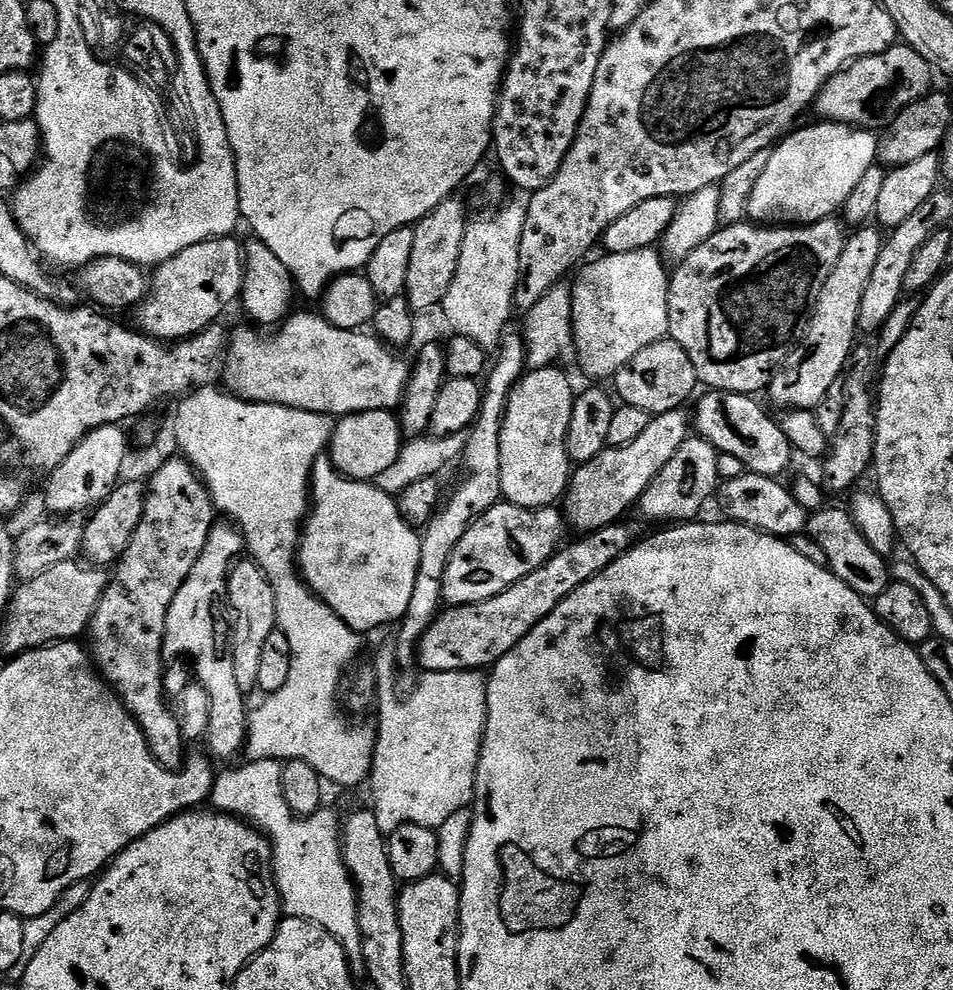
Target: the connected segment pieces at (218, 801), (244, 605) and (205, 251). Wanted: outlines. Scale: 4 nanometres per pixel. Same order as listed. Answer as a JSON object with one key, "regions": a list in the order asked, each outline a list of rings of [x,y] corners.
{"regions":[[[[248,760],[229,772],[224,772],[212,781],[210,804],[215,811],[226,816],[235,816],[255,826],[270,841],[272,874],[276,877],[276,889],[280,895],[280,907],[284,916],[297,916],[303,920],[314,922],[326,930],[341,944],[348,955],[349,965],[353,969],[363,969],[362,944],[358,930],[358,910],[356,909],[356,887],[352,885],[344,859],[340,853],[340,833],[342,820],[338,815],[321,807],[313,816],[295,816],[286,806],[286,798],[282,798],[282,764],[278,760]]],[[[244,558],[232,565],[232,571],[228,573],[226,604],[231,609],[230,651],[234,662],[234,679],[238,682],[238,690],[252,694],[257,691],[260,655],[266,638],[270,638],[270,634],[277,631],[274,590],[255,560]]],[[[235,235],[218,236],[214,240],[198,242],[194,246],[186,246],[186,250],[174,254],[165,264],[159,265],[159,267],[151,273],[148,292],[145,293],[143,300],[141,300],[138,305],[138,313],[140,312],[139,331],[143,332],[146,336],[152,337],[153,340],[159,340],[161,342],[179,342],[197,336],[203,328],[208,328],[212,324],[217,323],[217,321],[221,319],[220,315],[222,315],[232,303],[235,305],[237,301],[239,301],[240,287],[244,281],[244,254],[241,241],[239,239],[236,241],[236,239],[237,237]]]]}

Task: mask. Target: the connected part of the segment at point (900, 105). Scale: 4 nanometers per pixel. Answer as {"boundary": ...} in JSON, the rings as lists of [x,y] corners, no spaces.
{"boundary":[[[900,42],[893,47],[882,50],[882,54],[854,60],[847,68],[831,76],[825,82],[819,96],[816,97],[814,108],[815,111],[818,110],[824,115],[821,117],[825,121],[834,124],[846,124],[857,130],[883,130],[894,122],[898,113],[906,110],[906,106],[910,106],[914,101],[928,95],[933,87],[932,76],[934,77],[934,69],[928,65],[926,58],[922,58],[922,54],[918,54],[913,48]]]}

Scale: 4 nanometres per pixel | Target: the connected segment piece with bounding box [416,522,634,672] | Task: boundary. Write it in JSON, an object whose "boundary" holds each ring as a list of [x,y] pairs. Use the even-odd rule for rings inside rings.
{"boundary":[[[624,522],[600,528],[596,532],[581,535],[573,544],[565,543],[551,560],[538,570],[526,574],[514,586],[494,598],[486,598],[477,604],[448,606],[422,634],[420,647],[416,650],[419,667],[425,672],[470,672],[488,670],[497,664],[542,618],[546,618],[578,586],[590,582],[606,566],[610,566],[622,554],[631,550],[634,537]]]}

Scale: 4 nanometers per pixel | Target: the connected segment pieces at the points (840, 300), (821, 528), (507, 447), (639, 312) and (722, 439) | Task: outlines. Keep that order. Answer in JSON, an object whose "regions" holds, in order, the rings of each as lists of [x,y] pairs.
{"regions":[[[[860,226],[853,232],[856,233],[853,236],[851,233],[845,239],[838,262],[828,269],[814,297],[814,307],[808,317],[808,329],[804,331],[804,336],[796,344],[796,349],[772,373],[766,396],[780,410],[815,410],[826,398],[830,386],[834,386],[847,369],[848,355],[858,340],[856,322],[862,290],[870,280],[870,273],[878,262],[878,254],[882,254],[885,242],[881,229],[876,226]]],[[[825,506],[811,513],[806,525],[806,536],[816,543],[817,550],[824,555],[822,560],[826,567],[838,578],[842,578],[842,582],[846,582],[850,590],[865,598],[874,598],[888,588],[889,561],[873,552],[863,534],[856,530],[847,511],[839,512],[836,508]]],[[[560,366],[531,369],[520,377],[520,383],[508,399],[500,431],[500,481],[502,496],[507,503],[517,504],[519,508],[550,508],[567,493],[570,461],[564,439],[570,426],[573,399],[572,384]]],[[[655,247],[634,250],[630,254],[604,254],[593,264],[585,263],[579,269],[580,277],[572,289],[572,338],[574,352],[580,359],[580,368],[588,376],[615,377],[616,371],[638,350],[644,350],[654,342],[668,336],[668,282],[669,269],[664,269]]],[[[708,390],[700,401],[697,399],[696,416],[694,412],[694,432],[700,439],[710,442],[717,453],[734,454],[745,466],[745,469],[759,476],[771,478],[783,477],[788,463],[794,457],[794,449],[788,443],[781,425],[764,413],[759,399],[743,396],[737,392],[717,392]]]]}

